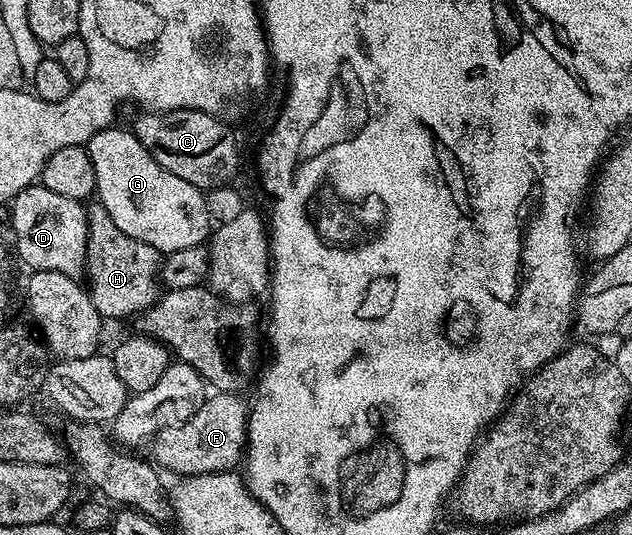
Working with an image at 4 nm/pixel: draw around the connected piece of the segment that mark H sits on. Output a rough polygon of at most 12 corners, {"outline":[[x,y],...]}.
{"outline":[[87,206],[85,285],[100,318],[161,297],[161,255]]}

